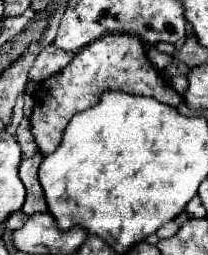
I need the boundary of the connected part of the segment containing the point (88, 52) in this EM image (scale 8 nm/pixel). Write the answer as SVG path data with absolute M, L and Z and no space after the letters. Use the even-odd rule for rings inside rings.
M105 34L97 38L95 42L81 48L75 58L69 62L67 68L47 78L41 88L35 92L35 108L31 114L31 132L35 136L35 142L39 144L41 154L51 154L59 142L61 134L67 126L67 122L73 118L73 114L91 108L99 102L99 96L105 90L119 90L127 94L141 94L151 96L159 102L165 102L169 106L177 106L181 102L181 96L165 84L165 80L159 76L157 68L149 62L143 42L139 36L131 34Z

